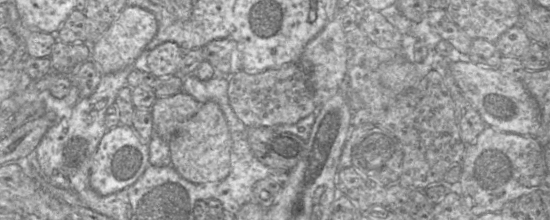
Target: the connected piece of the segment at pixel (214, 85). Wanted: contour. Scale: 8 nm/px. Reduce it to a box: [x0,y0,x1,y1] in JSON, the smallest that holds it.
[182,73,229,109]

